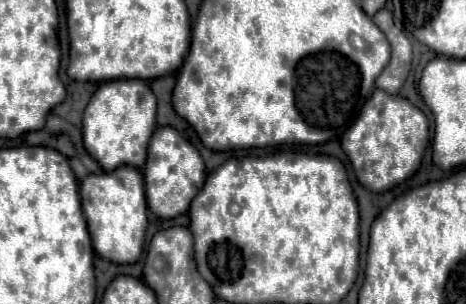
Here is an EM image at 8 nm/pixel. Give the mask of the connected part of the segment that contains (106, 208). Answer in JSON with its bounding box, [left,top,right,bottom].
[81,165,147,263]

